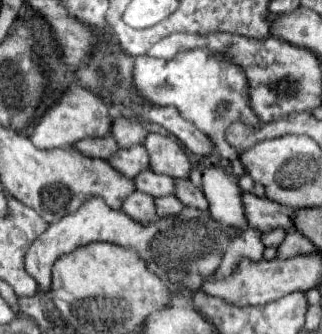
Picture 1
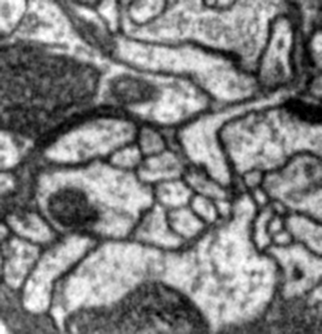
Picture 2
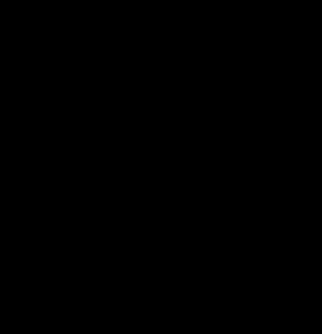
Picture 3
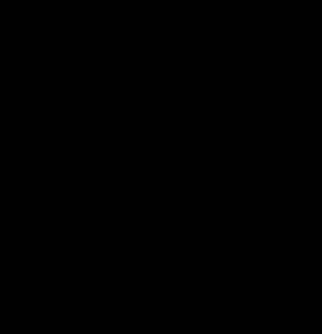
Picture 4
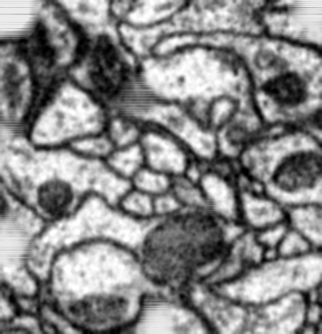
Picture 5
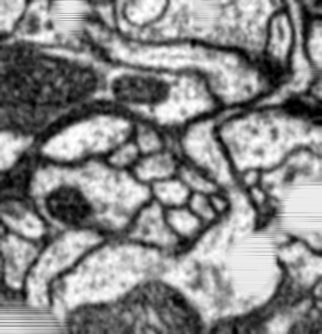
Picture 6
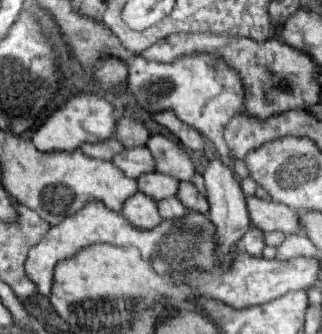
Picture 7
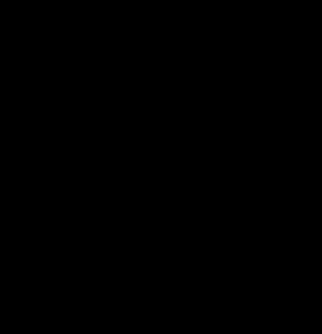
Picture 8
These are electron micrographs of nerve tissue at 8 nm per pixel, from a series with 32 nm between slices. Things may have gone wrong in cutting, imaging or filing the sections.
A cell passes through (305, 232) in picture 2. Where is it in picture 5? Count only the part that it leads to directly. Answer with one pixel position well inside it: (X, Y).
(257, 212)

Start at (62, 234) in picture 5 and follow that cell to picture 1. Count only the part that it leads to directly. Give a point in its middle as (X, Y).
(176, 244)

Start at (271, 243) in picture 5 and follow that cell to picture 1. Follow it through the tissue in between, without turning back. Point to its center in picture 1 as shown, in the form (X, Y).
(271, 239)

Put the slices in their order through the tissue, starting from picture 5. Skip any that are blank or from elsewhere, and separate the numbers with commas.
5, 1, 7, 6, 2

